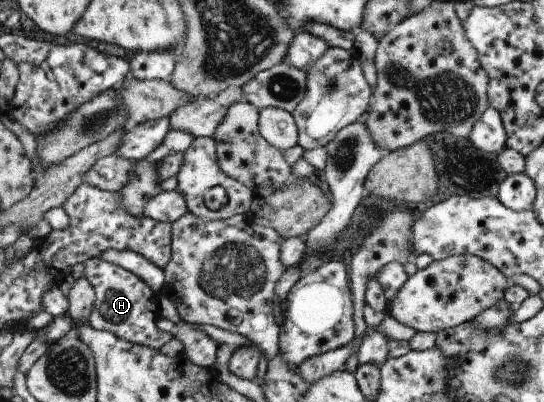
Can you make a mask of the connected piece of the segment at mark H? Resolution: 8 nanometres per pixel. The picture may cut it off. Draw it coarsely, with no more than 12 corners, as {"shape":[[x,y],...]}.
{"shape":[[84,263],[97,298],[89,323],[162,349],[159,296],[134,272]]}

